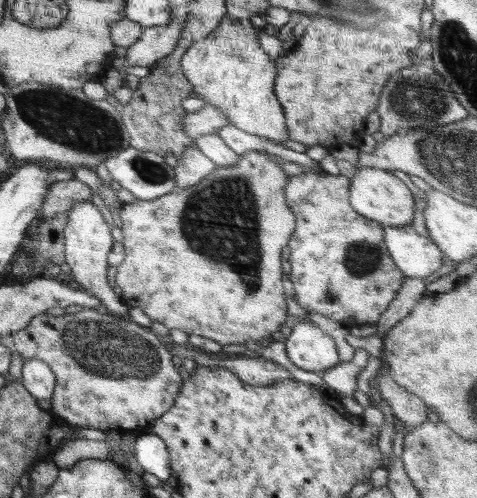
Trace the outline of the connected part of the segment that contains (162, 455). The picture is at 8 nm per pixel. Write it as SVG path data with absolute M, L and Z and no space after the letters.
M144 434L134 444L134 457L144 472L150 473L162 481L172 474L170 455L163 439L154 434Z

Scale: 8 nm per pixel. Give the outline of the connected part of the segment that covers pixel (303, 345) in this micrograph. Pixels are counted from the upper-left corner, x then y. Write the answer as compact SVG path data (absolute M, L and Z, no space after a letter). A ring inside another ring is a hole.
M301 320L291 328L285 349L288 358L304 370L327 370L339 363L334 339L316 323Z

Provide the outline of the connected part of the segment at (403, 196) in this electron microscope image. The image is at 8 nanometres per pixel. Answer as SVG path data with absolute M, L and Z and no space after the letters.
M357 167L349 184L349 201L362 216L383 226L406 226L414 220L414 196L408 185L392 175L392 171L374 167Z

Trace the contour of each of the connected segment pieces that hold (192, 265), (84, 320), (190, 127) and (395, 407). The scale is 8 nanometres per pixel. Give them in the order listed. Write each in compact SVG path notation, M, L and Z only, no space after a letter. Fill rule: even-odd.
M248 151L239 155L238 162L229 167L217 167L214 172L208 174L198 184L188 188L174 190L172 193L155 198L151 201L134 200L127 202L119 211L122 220L120 230L124 239L121 242L125 250L124 260L112 270L111 283L122 289L122 300L129 308L140 308L152 321L161 322L169 329L178 328L186 334L197 334L204 338L210 338L218 343L242 344L246 341L253 341L256 347L271 344L270 334L278 332L281 324L284 324L288 315L288 305L284 299L284 287L282 287L282 248L287 245L290 236L294 233L296 220L294 213L290 210L285 199L285 188L289 181L289 176L280 167L276 160L272 159L268 153L259 151Z
M84 307L77 313L53 312L53 313L40 313L33 316L26 327L22 330L12 332L6 336L6 340L16 350L21 358L24 360L37 358L48 363L52 369L56 379L56 392L50 398L52 403L51 413L57 418L62 418L68 425L74 427L90 427L95 430L102 430L108 432L111 430L119 430L123 432L136 432L143 430L152 425L160 415L163 415L172 405L176 395L182 388L183 379L178 373L178 369L172 363L172 354L167 349L166 340L161 337L156 337L150 328L142 327L132 320L126 320L123 316L107 312L100 314L96 309Z
M206 104L194 112L185 114L183 129L194 140L202 135L212 135L228 125L228 119L217 109L217 106Z
M383 362L373 380L376 380L376 386L384 400L390 405L397 422L401 422L409 431L422 425L428 419L427 406L424 401L396 384L387 373L387 368L383 366Z

